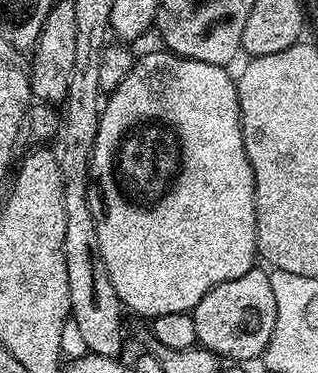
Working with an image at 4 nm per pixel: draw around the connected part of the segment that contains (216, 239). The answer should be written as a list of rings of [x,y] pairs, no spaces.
[[[159,49],[159,51],[150,51],[146,56],[139,58],[135,62],[132,73],[128,73],[128,77],[124,77],[124,81],[120,81],[120,85],[115,91],[109,92],[108,98],[105,100],[102,108],[102,116],[100,117],[100,125],[96,133],[96,141],[94,148],[90,154],[90,208],[92,209],[92,217],[96,221],[96,241],[100,241],[100,257],[104,261],[104,269],[108,269],[108,277],[112,277],[112,289],[116,289],[118,299],[127,312],[135,311],[138,315],[147,315],[147,320],[153,321],[157,315],[164,313],[184,313],[185,311],[193,312],[194,307],[203,299],[208,292],[220,285],[224,281],[232,281],[236,277],[244,277],[244,273],[248,273],[256,265],[256,256],[258,255],[258,242],[256,241],[256,209],[254,208],[254,174],[252,173],[252,165],[246,156],[244,149],[244,141],[242,140],[242,122],[240,121],[240,105],[238,104],[238,88],[235,80],[230,79],[229,70],[226,67],[217,67],[211,63],[204,61],[196,61],[195,59],[184,59],[181,55],[174,54],[173,51]]]

